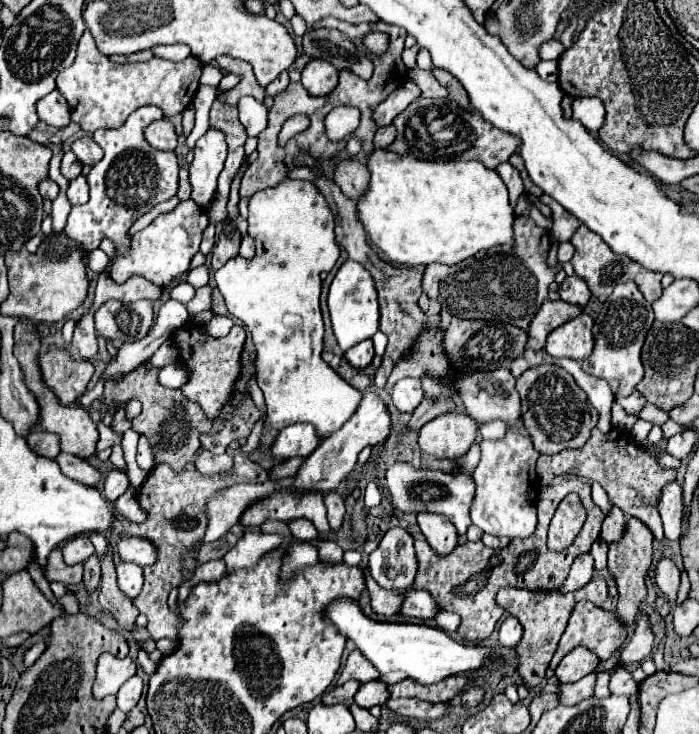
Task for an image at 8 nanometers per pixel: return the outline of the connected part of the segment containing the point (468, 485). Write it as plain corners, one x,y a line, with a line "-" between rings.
395,462
387,474
385,474
387,490
391,494
391,504
395,510
403,514
421,514
421,512
433,512
447,516
459,534
465,534
471,518
469,518
469,506
475,498
475,482
469,474
449,474
443,470
431,470
431,468
415,468
411,462

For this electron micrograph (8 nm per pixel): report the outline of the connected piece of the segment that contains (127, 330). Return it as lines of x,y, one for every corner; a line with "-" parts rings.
105,302
95,314
95,328
107,340
137,342
147,336
153,324
153,302

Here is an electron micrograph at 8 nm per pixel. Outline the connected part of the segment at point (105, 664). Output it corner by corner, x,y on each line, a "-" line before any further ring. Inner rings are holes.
101,654
97,662
97,678
93,684
93,696
105,698
109,694
117,694
125,680
135,674
137,666
131,658
115,658
113,654

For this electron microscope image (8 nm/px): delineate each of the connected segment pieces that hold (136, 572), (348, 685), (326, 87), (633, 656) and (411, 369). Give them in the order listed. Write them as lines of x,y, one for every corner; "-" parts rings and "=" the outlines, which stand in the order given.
119,562
117,564
117,584
129,596
135,598
143,586
143,570
133,562
=
349,680
343,686
337,686
337,688
325,693
322,697
322,703
325,705
351,704
357,688
359,688
359,682
357,680
=
311,60
301,72
301,84
305,86
305,90
311,96
325,96
337,86
337,82
339,82
337,74
339,72
333,64
321,62
321,60
=
643,612
641,618
637,620
637,628
635,628
631,642
621,652
621,660
623,662
639,662
651,654
651,646
653,646
651,622
649,622
647,612
=
435,330
423,332
413,352
397,362
397,368
393,368
393,374
389,378
389,386
393,386
397,380
405,376
421,378
421,374
439,374
439,376
451,374
449,360
441,350
441,334
437,336

